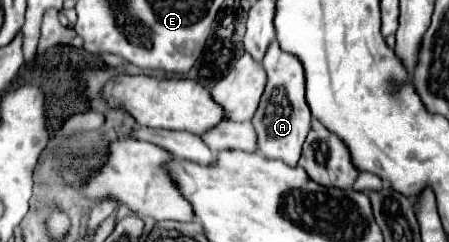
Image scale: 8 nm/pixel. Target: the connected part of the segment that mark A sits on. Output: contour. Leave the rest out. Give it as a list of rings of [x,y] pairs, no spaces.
[[[274,40],[268,46],[262,64],[268,74],[268,84],[252,120],[258,134],[258,150],[266,158],[278,158],[290,166],[296,166],[302,152],[302,142],[310,130],[310,108],[306,106],[306,78],[302,62],[298,62],[294,54],[286,54],[278,46],[278,40]]]

